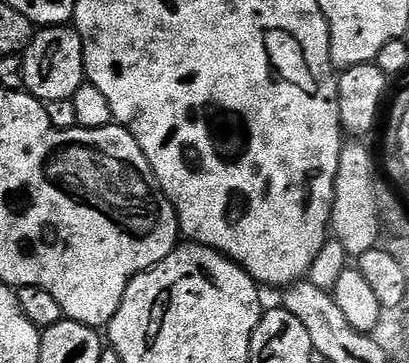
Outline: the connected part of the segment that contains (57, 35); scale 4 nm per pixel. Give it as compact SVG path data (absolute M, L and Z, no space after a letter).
M72 24L47 25L38 28L29 41L21 62L25 76L25 89L42 103L55 99L71 101L75 91L79 91L79 87L87 81L83 43Z

